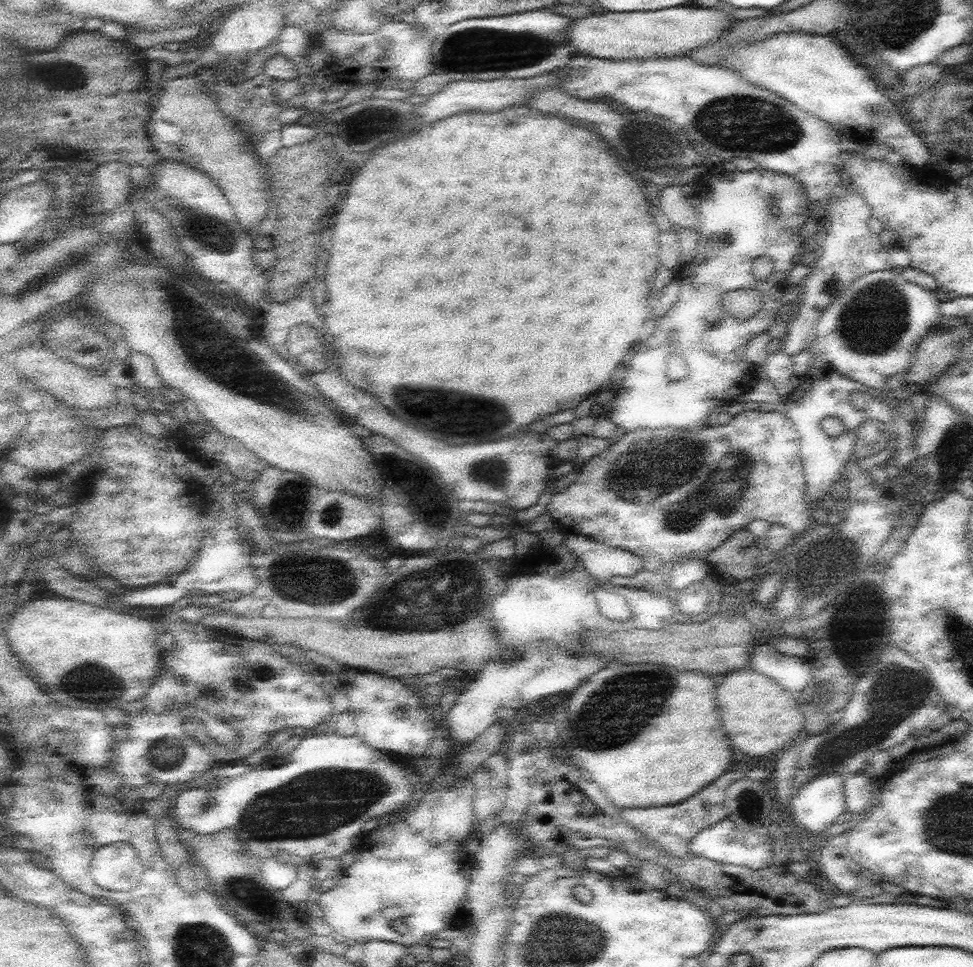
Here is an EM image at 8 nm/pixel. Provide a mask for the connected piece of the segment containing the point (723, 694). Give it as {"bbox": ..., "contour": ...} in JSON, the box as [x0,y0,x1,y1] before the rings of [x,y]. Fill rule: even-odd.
{"bbox":[716,668,805,756],"contour":[[[744,668],[725,675],[726,680],[718,686],[716,704],[726,726],[728,736],[734,740],[736,748],[750,756],[766,756],[784,748],[794,736],[802,732],[805,717],[801,702],[794,700],[788,690],[778,681]]]}

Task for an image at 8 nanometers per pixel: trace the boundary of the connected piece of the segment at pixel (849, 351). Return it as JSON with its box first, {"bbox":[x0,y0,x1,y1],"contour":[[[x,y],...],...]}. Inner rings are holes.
{"bbox":[807,269,942,391],"contour":[[[893,269],[882,272],[870,272],[854,281],[844,292],[838,295],[822,312],[816,338],[810,343],[807,350],[814,358],[821,356],[826,359],[829,366],[844,376],[850,377],[865,384],[872,390],[887,391],[890,376],[902,375],[911,368],[915,352],[919,348],[922,338],[935,328],[940,320],[942,294],[909,281],[902,274],[897,274]]]}

